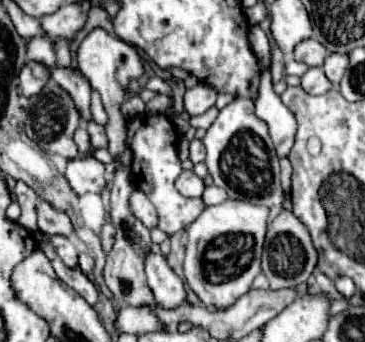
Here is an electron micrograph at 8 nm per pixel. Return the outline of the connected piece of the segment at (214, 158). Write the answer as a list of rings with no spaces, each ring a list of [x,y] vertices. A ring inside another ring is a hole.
[[[235,98],[231,104],[227,104],[219,116],[215,118],[215,122],[211,124],[211,128],[207,130],[205,138],[203,138],[203,144],[207,148],[207,158],[205,158],[205,164],[209,168],[209,174],[213,176],[215,184],[225,188],[231,198],[243,198],[243,194],[235,194],[227,182],[223,180],[221,176],[221,170],[219,170],[219,160],[221,160],[221,154],[227,150],[227,146],[231,144],[231,140],[235,136],[239,136],[239,132],[251,132],[255,136],[259,136],[263,142],[265,142],[265,150],[267,150],[267,156],[277,156],[273,150],[273,142],[269,138],[269,132],[267,132],[267,124],[263,124],[263,120],[259,120],[255,116],[255,104],[251,100],[239,100]]]

